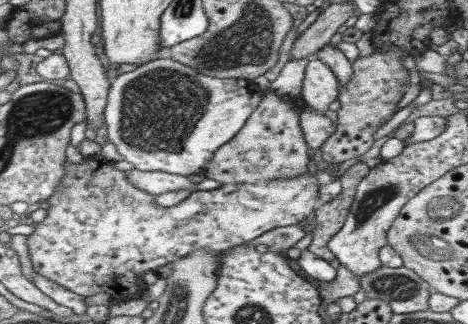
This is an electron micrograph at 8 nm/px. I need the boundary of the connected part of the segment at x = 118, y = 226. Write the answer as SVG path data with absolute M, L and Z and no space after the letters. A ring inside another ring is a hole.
M96 157L95 159L86 159L86 162L80 163L80 164L71 164L71 162L69 162L69 160L65 160L65 163L67 163L67 172L65 172L63 181L60 183L60 186L55 189L55 192L53 192L53 194L51 194L50 198L47 200L47 202L50 204L50 208L46 210L47 215L44 218L44 220L42 222L40 222L39 224L37 224L37 226L34 229L34 232L32 234L30 234L28 236L28 240L27 240L27 246L28 246L28 252L30 254L30 259L32 261L32 267L33 269L39 273L39 275L45 275L45 277L47 277L47 279L51 279L51 281L61 285L61 286L65 286L67 287L67 289L83 296L83 297L88 297L88 296L93 296L94 294L99 294L99 292L105 292L105 294L109 294L109 296L111 296L113 302L119 302L121 300L129 300L129 299L133 299L137 296L141 296L143 294L143 292L145 291L145 289L147 288L147 285L145 284L145 282L143 282L143 278L141 278L142 274L144 272L146 272L147 270L157 270L157 268L159 268L159 266L165 266L165 265L171 265L173 264L173 262L182 259L183 257L185 257L185 255L187 255L187 253L191 253L191 251L197 250L197 249L207 249L207 251L217 251L217 254L226 251L227 249L230 249L231 247L237 246L237 245L241 245L244 242L247 242L249 240L253 240L254 238L257 238L258 236L261 236L263 233L267 232L268 230L273 230L274 228L279 228L279 227L283 227L283 226L291 226L291 225L297 225L299 222L301 222L301 220L305 220L305 218L307 218L307 216L309 216L309 214L311 214L311 212L314 211L315 208L317 208L319 206L319 204L321 203L320 199L319 199L319 188L321 188L321 184L319 184L319 180L316 179L316 175L315 174L311 174L311 172L305 171L305 173L297 176L297 178L292 178L292 179L279 179L279 180L259 180L258 182L255 182L254 184L233 184L230 186L223 186L220 188L217 188L216 190L209 190L209 191L197 191L197 192L192 192L191 194L187 195L187 197L185 197L183 200L181 200L181 202L179 202L179 204L176 204L175 206L160 206L159 204L155 204L155 196L153 196L153 194L149 194L149 192L143 192L143 190L137 190L137 188L134 188L127 180L126 180L126 175L127 172L125 171L121 171L118 170L114 167L114 163L115 162L111 162L109 160L106 159L98 159L98 157ZM221 206L229 206L229 210L231 210L231 214L235 214L235 212L237 212L237 214L243 214L243 218L245 218L245 220L221 220L221 210L223 210L223 208L221 208Z

